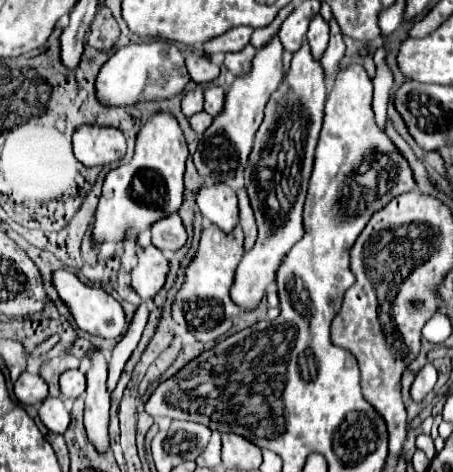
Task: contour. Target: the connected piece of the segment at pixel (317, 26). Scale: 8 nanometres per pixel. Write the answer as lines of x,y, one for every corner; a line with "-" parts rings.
321,16
313,18
307,32
307,42
311,46
311,54
315,56
315,60
321,60
329,42
329,24

